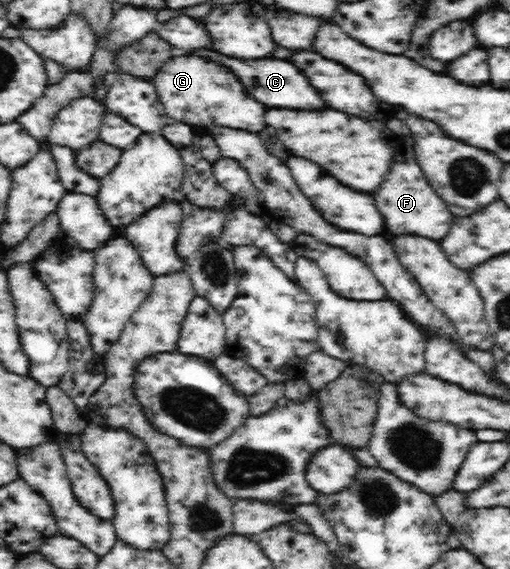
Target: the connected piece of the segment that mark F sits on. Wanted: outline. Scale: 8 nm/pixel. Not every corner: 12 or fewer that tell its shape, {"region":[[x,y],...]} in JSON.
{"region":[[403,144],[373,191],[389,231],[443,239],[453,223]]}

